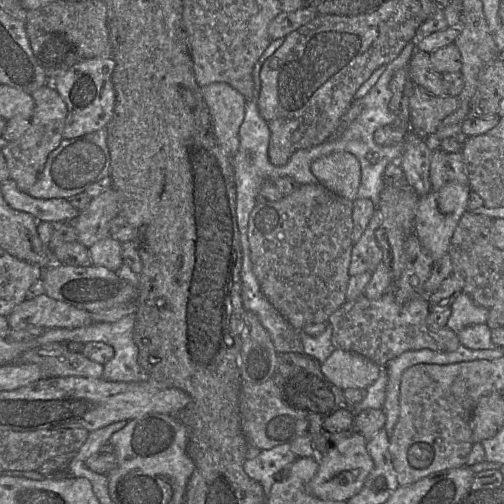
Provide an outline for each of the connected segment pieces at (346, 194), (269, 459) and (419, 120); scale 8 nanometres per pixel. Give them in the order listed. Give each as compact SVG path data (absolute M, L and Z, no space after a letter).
M336 152L323 156L311 164L311 172L330 191L350 201L357 199L361 167L353 154Z
M282 444L269 450L261 450L254 459L246 459L243 469L251 479L262 485L268 497L275 482L275 474L287 465L292 465L296 459L297 456L292 452L290 444Z
M414 86L409 102L411 131L421 139L428 139L458 107L458 97L435 96L420 86Z

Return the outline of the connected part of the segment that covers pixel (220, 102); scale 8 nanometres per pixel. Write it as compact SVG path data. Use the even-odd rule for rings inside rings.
M224 82L202 87L202 95L210 111L213 130L220 148L230 158L239 147L239 128L245 114L243 95Z

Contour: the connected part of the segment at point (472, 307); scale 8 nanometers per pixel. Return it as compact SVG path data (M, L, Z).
M461 293L452 303L451 315L446 327L458 333L463 328L486 323L489 311L473 302L469 295Z

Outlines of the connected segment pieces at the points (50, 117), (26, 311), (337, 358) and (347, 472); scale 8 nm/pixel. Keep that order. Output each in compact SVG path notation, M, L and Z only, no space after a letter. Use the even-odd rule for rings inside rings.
M49 83L31 93L34 100L34 111L30 119L30 126L17 140L10 141L1 149L10 178L16 183L18 189L27 193L44 169L48 155L55 150L63 139L63 130L67 116L67 106L60 94Z
M46 294L24 300L6 318L12 330L22 330L32 326L44 329L74 329L94 322L91 313L50 298Z
M335 349L321 363L321 371L332 384L342 390L367 389L378 378L380 366L359 354Z
M351 433L346 438L337 439L333 447L318 456L319 467L314 477L307 483L306 491L322 500L348 501L364 485L374 463L367 448L367 440L360 433Z

